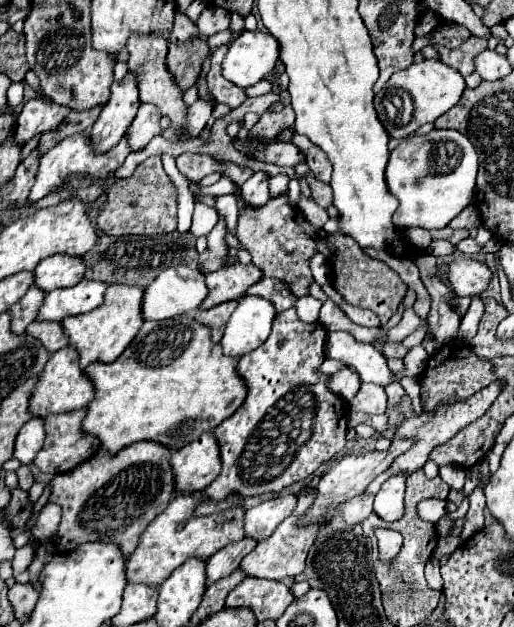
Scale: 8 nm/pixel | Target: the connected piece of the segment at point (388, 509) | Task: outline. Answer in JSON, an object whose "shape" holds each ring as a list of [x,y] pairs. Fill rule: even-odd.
{"shape":[[[392,476],[374,496],[374,514],[384,522],[396,522],[404,514],[404,488],[406,476]]]}

